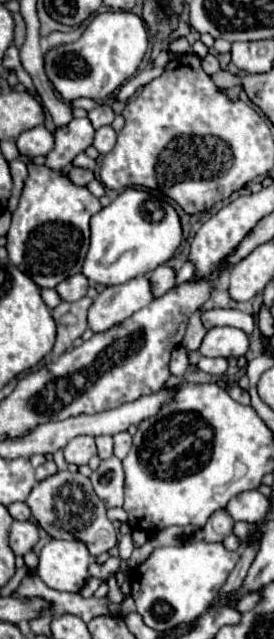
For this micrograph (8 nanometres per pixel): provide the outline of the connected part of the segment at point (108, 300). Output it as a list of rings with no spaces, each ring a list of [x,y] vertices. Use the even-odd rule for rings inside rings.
[[[135,277],[123,285],[105,287],[89,309],[89,329],[101,333],[131,317],[153,301],[149,277]]]

